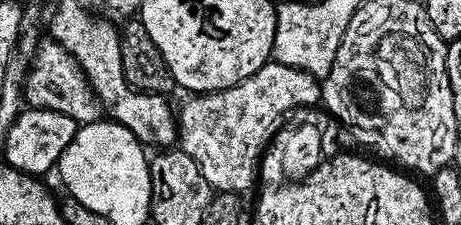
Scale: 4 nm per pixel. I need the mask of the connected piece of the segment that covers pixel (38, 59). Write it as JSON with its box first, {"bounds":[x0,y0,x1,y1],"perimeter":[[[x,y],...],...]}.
{"bounds":[23,35,102,125],"perimeter":[[[50,35],[41,36],[33,52],[24,79],[23,100],[31,108],[68,115],[80,125],[88,125],[102,117],[100,100],[96,98],[84,72],[80,70],[80,64],[68,54],[66,47],[59,45]]]}

